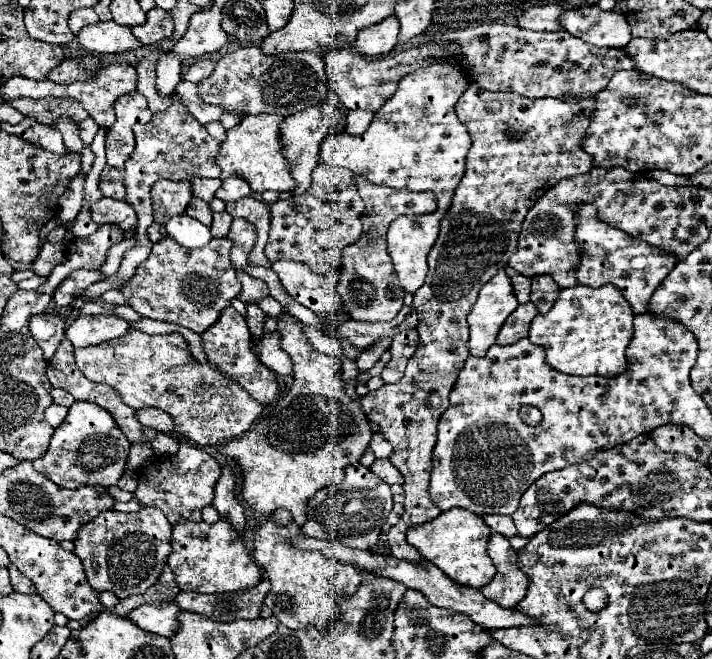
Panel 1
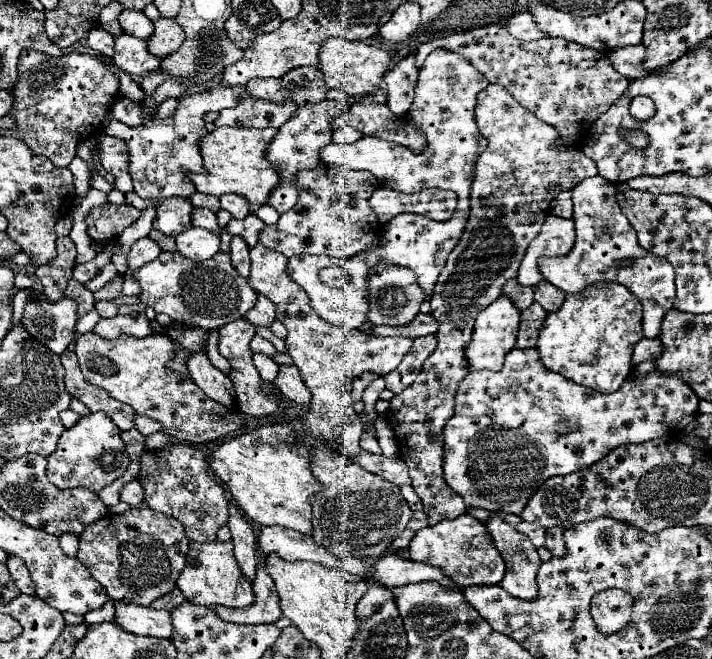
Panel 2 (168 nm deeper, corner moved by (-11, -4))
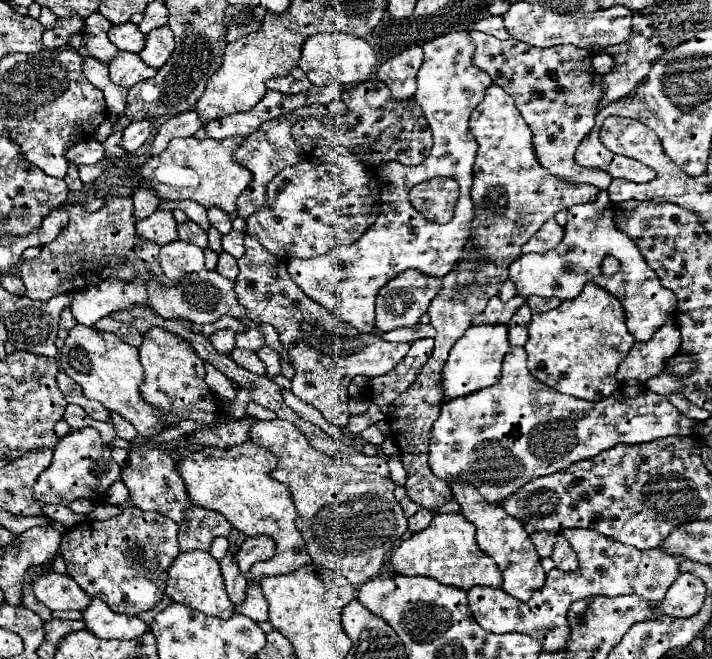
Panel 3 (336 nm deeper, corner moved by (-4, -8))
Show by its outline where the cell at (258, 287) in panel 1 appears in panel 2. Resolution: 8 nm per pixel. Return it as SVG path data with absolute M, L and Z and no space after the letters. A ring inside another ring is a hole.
M265 296L257 298L257 304L251 308L251 312L247 312L245 320L253 326L271 326L275 320L275 304L271 304L271 300L265 300Z

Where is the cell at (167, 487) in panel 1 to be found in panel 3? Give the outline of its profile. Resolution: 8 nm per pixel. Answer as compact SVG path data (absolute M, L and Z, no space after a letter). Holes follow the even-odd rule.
M134 446L130 450L130 462L122 470L122 482L130 490L130 504L134 504L136 508L142 508L142 510L150 510L150 512L158 512L162 516L168 516L170 520L174 520L178 524L178 528L180 528L178 542L180 542L182 552L208 550L210 542L216 536L230 534L232 526L220 512L204 510L196 504L192 504L192 500L188 498L188 492L186 492L186 484L176 468L176 460L160 448Z

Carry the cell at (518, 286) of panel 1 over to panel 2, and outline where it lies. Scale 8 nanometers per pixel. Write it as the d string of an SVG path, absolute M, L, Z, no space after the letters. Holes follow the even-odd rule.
M515 278L507 280L507 284L503 286L503 296L507 296L519 310L525 310L533 304L533 288L527 286L519 286Z

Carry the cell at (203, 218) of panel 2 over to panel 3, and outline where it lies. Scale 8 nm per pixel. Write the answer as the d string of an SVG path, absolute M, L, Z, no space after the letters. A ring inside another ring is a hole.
M186 220L182 224L178 224L178 236L180 240L186 240L186 242L192 242L200 248L206 248L208 246L208 236L206 232L192 220Z

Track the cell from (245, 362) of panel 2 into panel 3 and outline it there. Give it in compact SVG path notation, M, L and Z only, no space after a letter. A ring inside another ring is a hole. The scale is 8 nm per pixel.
M218 330L210 336L210 342L220 354L230 354L234 350L234 336L234 330Z

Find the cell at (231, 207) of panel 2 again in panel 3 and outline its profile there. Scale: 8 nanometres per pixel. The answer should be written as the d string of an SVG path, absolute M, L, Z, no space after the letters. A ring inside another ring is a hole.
M210 208L208 210L208 220L214 228L218 228L220 234L228 234L232 230L232 218L222 208Z

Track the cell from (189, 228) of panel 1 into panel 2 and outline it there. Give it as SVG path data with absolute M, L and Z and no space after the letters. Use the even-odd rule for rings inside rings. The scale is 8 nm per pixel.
M189 228L175 238L177 252L191 260L209 260L219 252L219 236L205 228Z

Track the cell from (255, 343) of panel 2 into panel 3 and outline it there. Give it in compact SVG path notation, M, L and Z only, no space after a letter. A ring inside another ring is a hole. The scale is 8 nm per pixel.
M236 348L236 350L232 350L232 360L236 360L236 364L240 364L242 368L246 368L246 370L250 370L250 372L254 372L254 374L264 374L266 372L266 366L264 366L264 362L258 358L258 354L256 352L252 352L252 350L246 350L246 348Z

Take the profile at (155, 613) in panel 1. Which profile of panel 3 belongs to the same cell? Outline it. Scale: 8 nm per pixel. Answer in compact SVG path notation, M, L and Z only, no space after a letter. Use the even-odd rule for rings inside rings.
M94 598L92 604L82 612L84 624L98 638L118 638L132 640L150 630L150 624L130 614L116 614L102 600Z

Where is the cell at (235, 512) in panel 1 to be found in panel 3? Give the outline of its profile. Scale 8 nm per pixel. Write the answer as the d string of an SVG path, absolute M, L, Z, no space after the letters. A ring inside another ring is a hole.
M226 552L226 556L220 560L220 568L222 568L222 576L226 582L226 590L228 596L234 604L240 604L246 598L246 576L240 574L240 568L234 560L232 552Z

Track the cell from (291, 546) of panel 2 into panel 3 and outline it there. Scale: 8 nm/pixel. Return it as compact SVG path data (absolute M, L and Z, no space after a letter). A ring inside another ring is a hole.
M264 534L248 536L242 542L240 550L234 554L234 560L238 562L240 572L246 574L254 562L264 562L264 560L274 558L274 552L276 552L276 542L272 538Z

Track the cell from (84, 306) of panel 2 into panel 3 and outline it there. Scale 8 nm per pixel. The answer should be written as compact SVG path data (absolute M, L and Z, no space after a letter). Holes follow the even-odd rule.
M66 308L66 310L62 312L62 318L60 318L60 330L58 330L58 336L60 336L60 338L66 338L68 332L70 332L76 324L78 324L78 322L76 322L76 318L72 316L72 310Z

